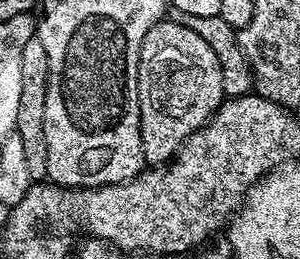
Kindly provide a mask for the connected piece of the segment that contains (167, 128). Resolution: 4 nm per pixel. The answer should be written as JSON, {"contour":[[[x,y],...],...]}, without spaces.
{"contour":[[[173,19],[157,21],[144,35],[138,60],[138,106],[140,107],[140,139],[147,162],[154,167],[162,167],[177,158],[182,144],[196,130],[202,128],[221,107],[226,92],[224,75],[220,75],[220,59],[196,31],[176,23]]]}

